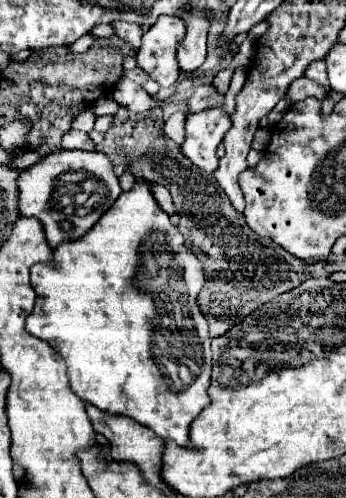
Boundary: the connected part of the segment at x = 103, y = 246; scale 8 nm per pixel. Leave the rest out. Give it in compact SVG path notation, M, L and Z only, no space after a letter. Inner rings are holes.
M136 180L134 188L130 192L120 194L118 200L110 206L110 210L106 210L106 214L102 214L102 218L94 224L94 230L90 230L90 234L84 234L82 238L78 238L78 242L62 242L62 246L54 248L50 264L44 264L42 268L30 268L30 284L36 292L36 306L34 306L32 314L26 318L26 332L48 342L66 360L72 390L76 396L80 396L82 402L94 404L96 408L100 408L106 414L128 416L128 418L136 420L138 424L154 430L160 438L174 440L178 446L190 446L188 428L190 428L192 420L210 402L208 392L206 392L210 386L210 368L212 368L210 336L208 336L208 322L204 320L202 310L198 306L198 292L202 290L204 280L206 278L204 278L200 260L194 256L194 252L190 252L186 248L184 236L170 222L168 214L164 210L160 210L160 206L156 204L156 200L150 192L150 184L146 184L144 180Z

